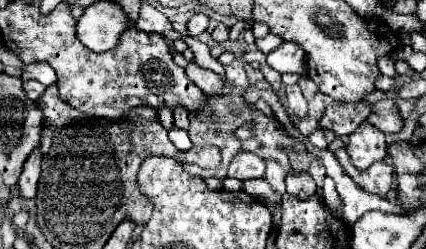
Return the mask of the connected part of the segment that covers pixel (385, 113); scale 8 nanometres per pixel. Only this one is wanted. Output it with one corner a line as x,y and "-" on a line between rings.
390,98
372,104
372,112
368,116
368,122
372,126
376,126
378,130
382,130
386,136
392,136
402,128
402,116
398,114
394,100
390,100

